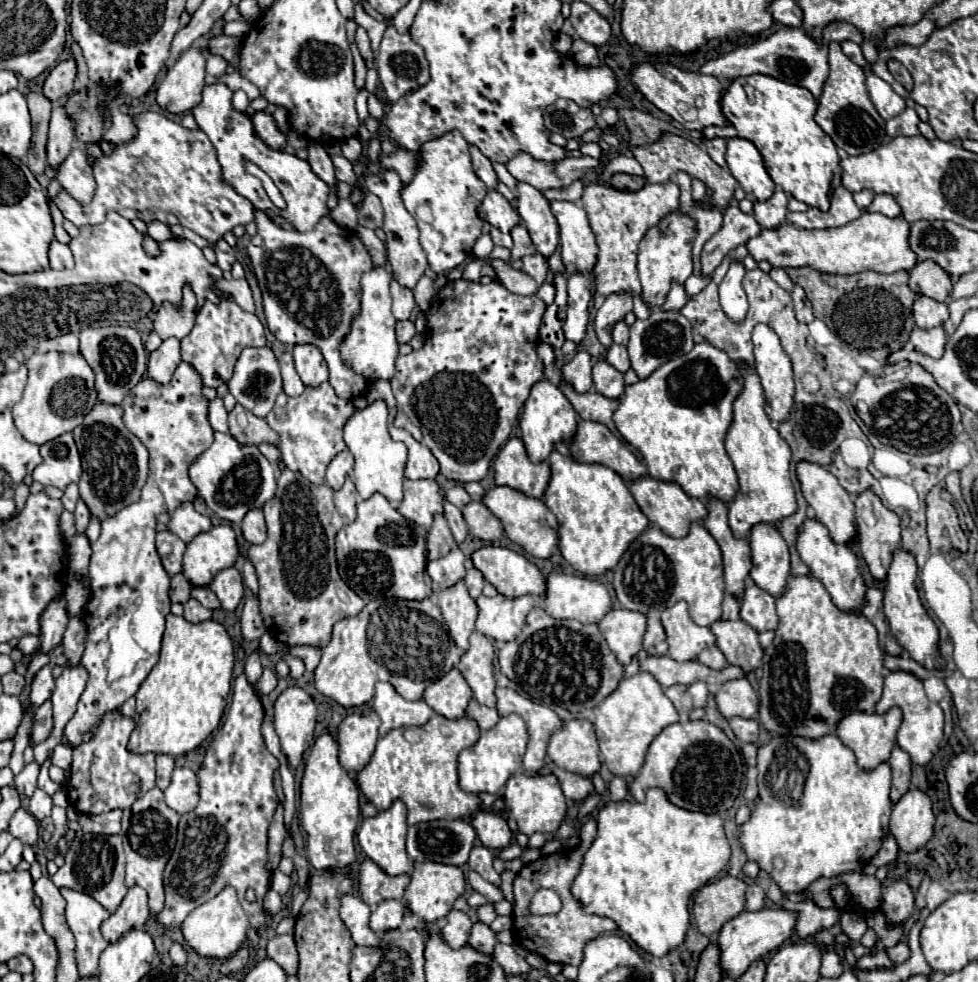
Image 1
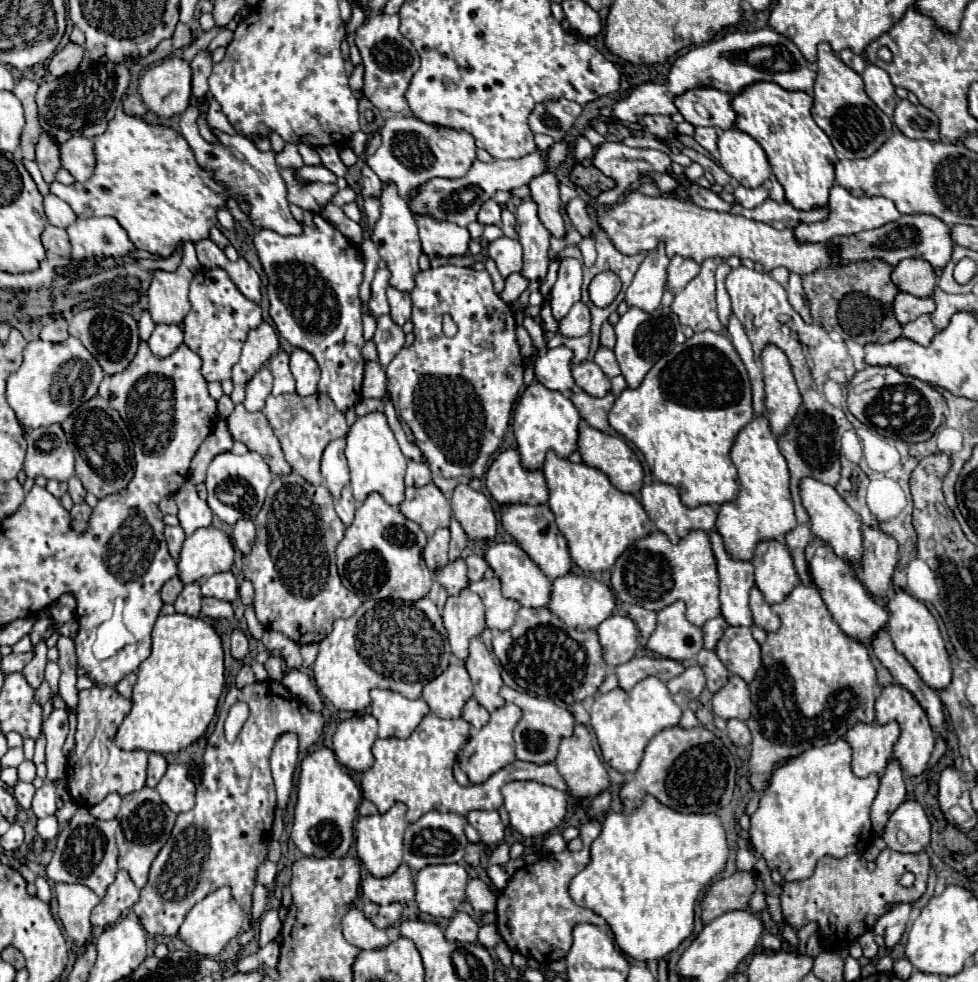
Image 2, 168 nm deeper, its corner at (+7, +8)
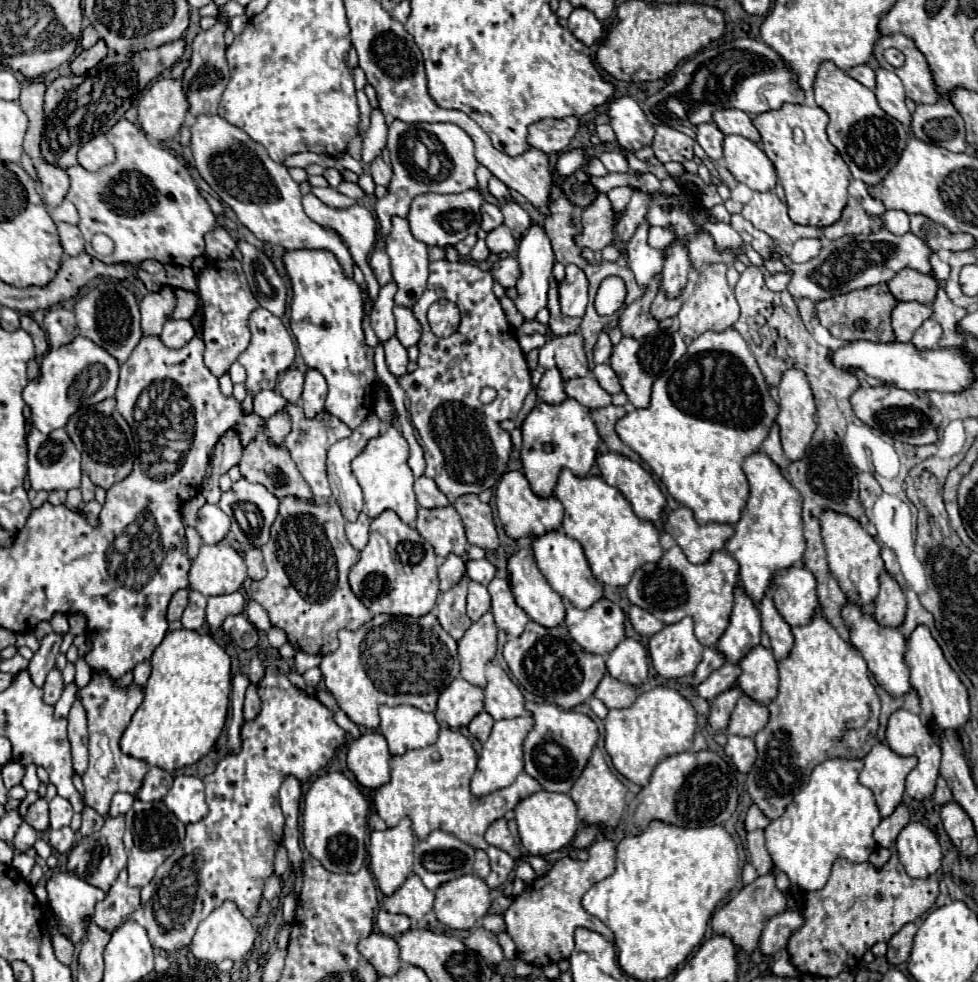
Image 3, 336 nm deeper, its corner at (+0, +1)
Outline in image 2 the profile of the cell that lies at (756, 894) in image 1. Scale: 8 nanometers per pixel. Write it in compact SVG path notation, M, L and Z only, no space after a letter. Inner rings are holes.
M756 889L756 891L752 893L752 897L750 897L750 901L748 901L748 907L750 907L754 913L758 913L758 911L762 911L762 909L766 907L766 897L764 897L764 893L762 893L760 889Z

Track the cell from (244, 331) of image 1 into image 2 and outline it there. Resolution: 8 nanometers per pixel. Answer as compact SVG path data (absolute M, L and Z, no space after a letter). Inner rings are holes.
M202 269L190 285L190 303L192 309L184 317L182 331L184 331L184 343L188 349L198 353L204 361L202 375L206 381L224 381L230 379L232 367L236 365L242 345L252 329L262 323L260 307L252 301L248 301L236 285L230 281L224 269Z

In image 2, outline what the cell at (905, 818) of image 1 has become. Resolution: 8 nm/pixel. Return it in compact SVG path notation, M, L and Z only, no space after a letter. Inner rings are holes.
M906 799L888 819L882 833L886 845L902 853L918 853L930 843L930 821L916 799Z

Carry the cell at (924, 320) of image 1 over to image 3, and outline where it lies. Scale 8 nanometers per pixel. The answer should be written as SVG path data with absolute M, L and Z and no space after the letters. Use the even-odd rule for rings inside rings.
M899 302L891 314L891 326L895 332L895 342L911 342L913 332L931 318L931 306L919 302Z

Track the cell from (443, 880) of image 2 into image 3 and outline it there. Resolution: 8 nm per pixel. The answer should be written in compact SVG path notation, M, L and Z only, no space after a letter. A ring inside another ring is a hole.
M475 874L443 884L435 892L435 916L451 930L471 930L491 908L493 892Z

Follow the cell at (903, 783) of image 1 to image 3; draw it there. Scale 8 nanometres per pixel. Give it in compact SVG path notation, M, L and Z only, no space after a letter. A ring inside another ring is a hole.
M899 804L897 810L895 810L889 818L883 818L883 820L881 820L881 824L879 824L879 826L875 828L875 832L873 832L873 838L875 838L875 842L877 842L881 848L893 850L899 832L901 832L907 824L909 824L907 806L905 806L905 804Z

